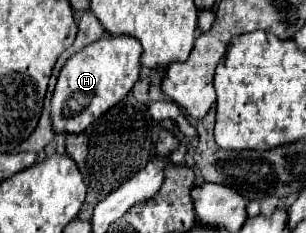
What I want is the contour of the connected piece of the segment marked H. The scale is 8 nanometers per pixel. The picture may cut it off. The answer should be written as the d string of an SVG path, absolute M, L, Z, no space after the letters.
M103 35L99 41L71 55L59 73L51 99L51 119L55 133L81 133L101 113L119 103L133 89L141 75L141 49L143 47L139 47L139 41L131 39L131 35L115 35L115 39L111 39L111 35Z

